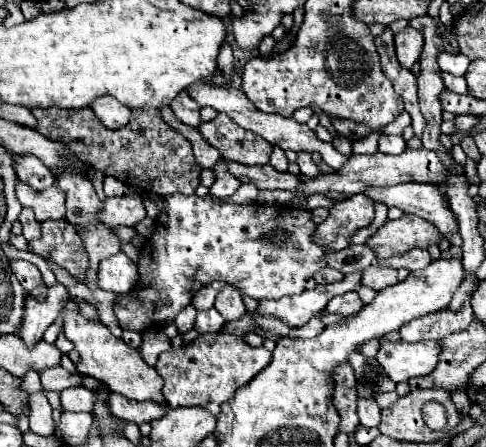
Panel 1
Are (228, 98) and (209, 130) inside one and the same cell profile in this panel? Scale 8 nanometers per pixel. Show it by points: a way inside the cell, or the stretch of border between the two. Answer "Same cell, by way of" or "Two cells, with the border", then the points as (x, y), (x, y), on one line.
Two cells, with the border (218, 113), (231, 117), (237, 125), (251, 133), (255, 133), (259, 137), (263, 137), (272, 146)

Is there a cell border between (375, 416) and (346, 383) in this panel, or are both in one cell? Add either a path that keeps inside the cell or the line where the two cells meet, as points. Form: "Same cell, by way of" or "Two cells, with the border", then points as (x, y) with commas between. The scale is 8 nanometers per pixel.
Two cells, with the border (359, 399), (357, 405), (359, 423)

